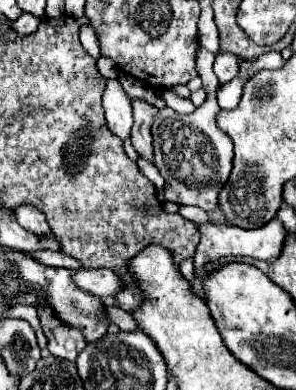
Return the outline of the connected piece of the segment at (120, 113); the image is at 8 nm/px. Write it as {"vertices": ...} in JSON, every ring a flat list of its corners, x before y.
{"vertices":[[107,81,107,89,103,93,103,109,111,133,115,133,121,141,129,139,133,127,133,109,119,81]]}

